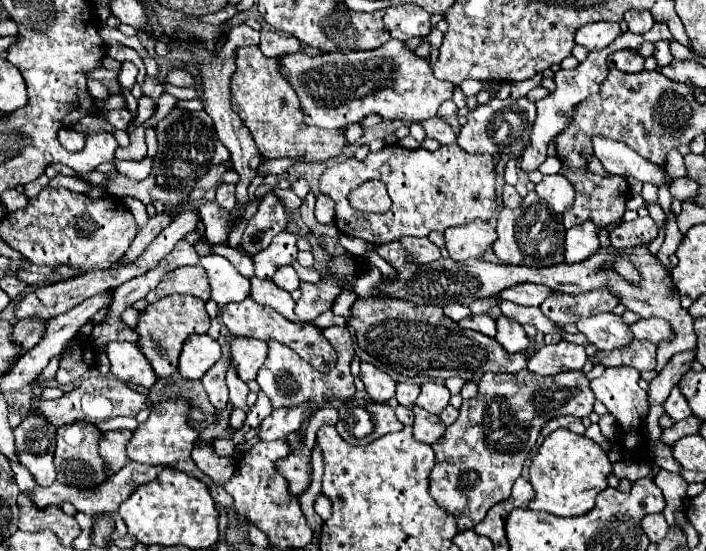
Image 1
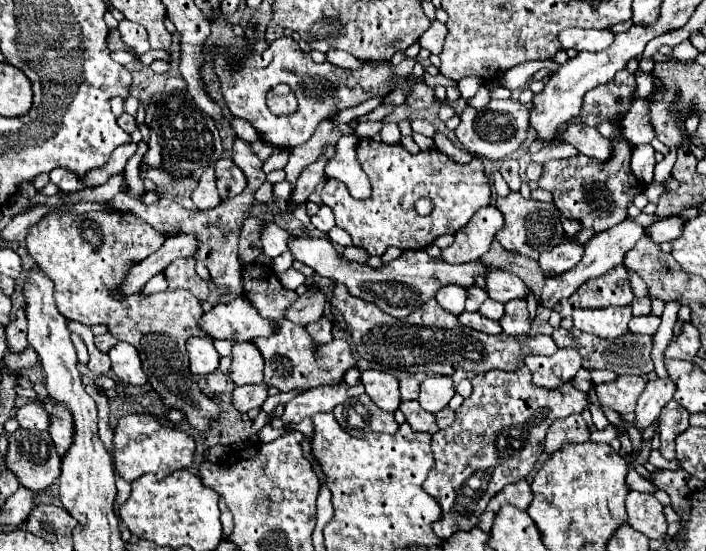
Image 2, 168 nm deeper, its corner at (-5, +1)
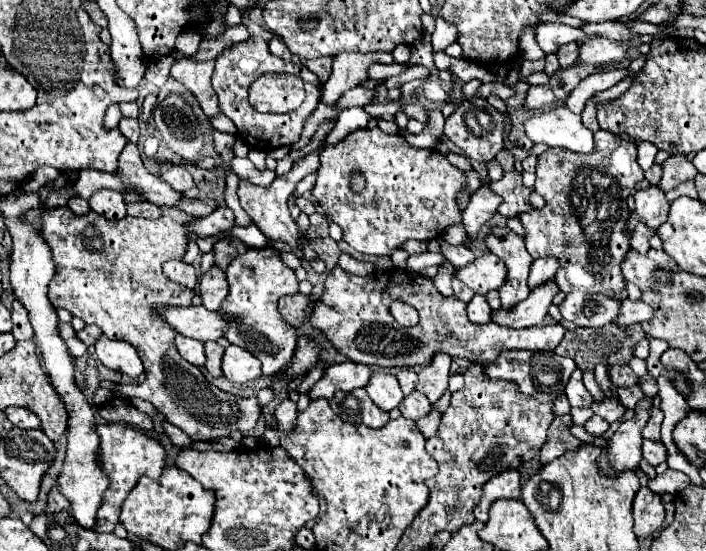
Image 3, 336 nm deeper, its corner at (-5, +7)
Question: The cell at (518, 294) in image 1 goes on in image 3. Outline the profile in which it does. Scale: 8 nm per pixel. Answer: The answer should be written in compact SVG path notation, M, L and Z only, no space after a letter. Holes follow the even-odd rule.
M484 254L470 266L458 270L458 278L478 294L488 294L490 290L502 288L502 284L506 284L506 274L506 264L494 254Z

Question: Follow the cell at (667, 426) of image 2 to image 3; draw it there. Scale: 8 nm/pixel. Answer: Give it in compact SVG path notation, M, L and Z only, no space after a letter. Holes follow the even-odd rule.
M644 440L642 452L652 466L658 466L666 460L666 446L662 444L662 440Z

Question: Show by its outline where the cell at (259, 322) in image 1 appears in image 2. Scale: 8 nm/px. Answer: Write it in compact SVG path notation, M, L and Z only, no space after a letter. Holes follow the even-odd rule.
M242 296L230 304L216 304L198 320L200 330L212 340L248 342L258 336L270 336L276 326L262 318L258 310Z

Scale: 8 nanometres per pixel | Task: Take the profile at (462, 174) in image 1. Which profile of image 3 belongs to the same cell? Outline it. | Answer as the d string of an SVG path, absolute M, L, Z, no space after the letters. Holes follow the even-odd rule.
M360 128L348 134L336 146L324 148L320 154L320 164L322 166L318 170L312 196L324 208L324 214L344 230L344 240L354 250L374 256L390 256L396 250L396 246L400 246L406 240L428 242L432 238L438 238L448 226L462 222L462 210L456 202L460 192L468 190L468 194L474 194L482 186L482 178L476 170L462 172L456 166L452 166L446 160L446 156L442 156L438 150L414 148L400 134L384 134L380 128ZM352 170L358 170L366 176L366 190L362 194L354 194L348 186L348 172ZM426 198L434 202L432 208L424 208L422 200Z

